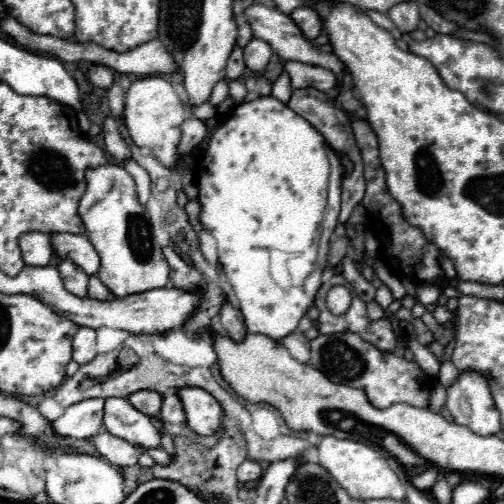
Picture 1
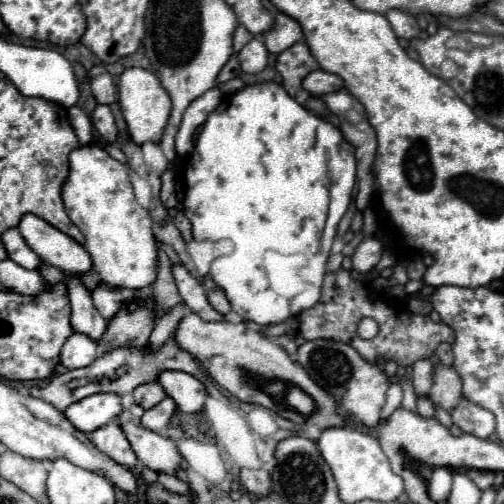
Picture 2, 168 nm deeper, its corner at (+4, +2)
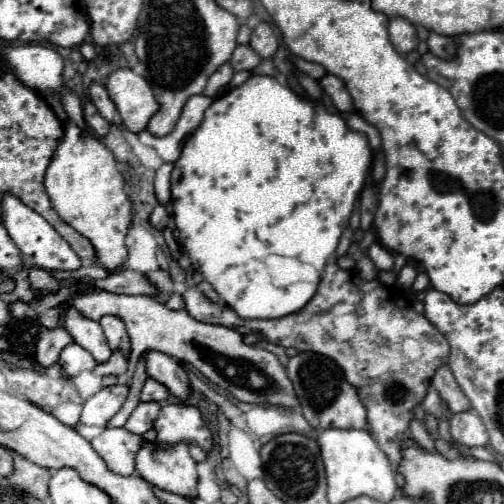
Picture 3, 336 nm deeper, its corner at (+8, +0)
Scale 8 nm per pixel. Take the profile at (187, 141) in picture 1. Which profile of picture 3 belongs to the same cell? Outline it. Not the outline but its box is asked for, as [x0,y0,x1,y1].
[150,204,168,230]

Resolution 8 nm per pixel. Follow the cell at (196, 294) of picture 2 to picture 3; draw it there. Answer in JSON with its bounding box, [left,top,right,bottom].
[184,264,450,488]

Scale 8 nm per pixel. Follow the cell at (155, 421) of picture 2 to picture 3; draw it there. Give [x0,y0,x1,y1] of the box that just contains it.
[124,402,160,436]

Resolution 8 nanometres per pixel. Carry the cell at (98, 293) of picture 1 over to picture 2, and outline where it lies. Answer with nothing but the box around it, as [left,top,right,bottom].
[92,284,124,320]

